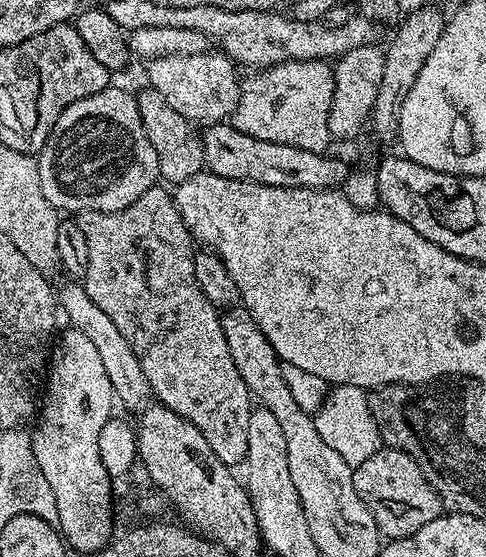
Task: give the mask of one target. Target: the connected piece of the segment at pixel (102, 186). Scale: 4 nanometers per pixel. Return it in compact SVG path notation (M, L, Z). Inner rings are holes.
M111 84L102 92L86 96L66 107L62 116L58 116L58 124L54 124L46 144L41 148L38 161L42 196L46 196L46 200L50 200L50 204L60 212L118 212L134 204L134 200L138 200L142 192L157 185L160 178L158 152L154 152L154 144L150 144L146 128L142 128L142 116L138 116L136 95Z

